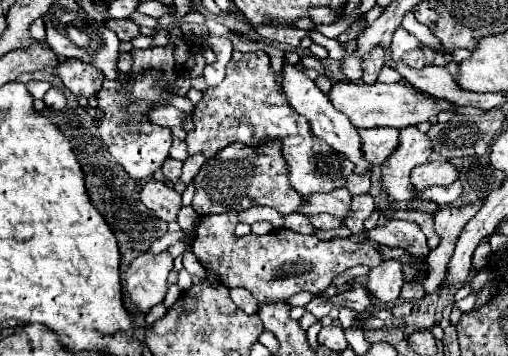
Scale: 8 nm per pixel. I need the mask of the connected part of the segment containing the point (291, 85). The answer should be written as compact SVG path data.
M283 57L281 75L283 75L283 87L285 87L285 95L287 95L287 99L289 99L289 105L291 105L299 115L303 115L303 117L309 121L313 135L319 137L319 139L323 139L323 141L325 141L327 145L331 145L335 151L339 151L339 153L343 153L345 157L353 159L353 163L355 163L355 173L365 173L365 171L369 169L369 163L367 163L367 161L363 159L363 155L361 155L361 139L359 139L357 129L351 125L351 121L345 119L345 115L339 113L339 111L331 105L329 97L327 97L303 71L295 69L295 65L293 65L291 61L287 61L285 57Z

